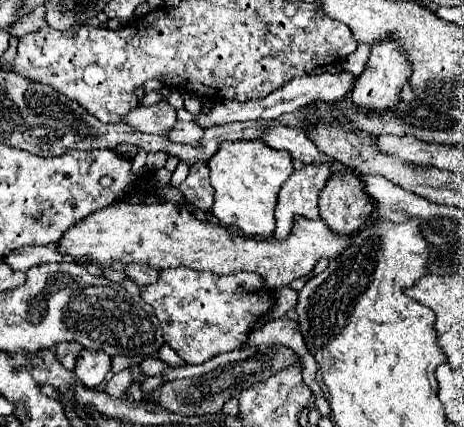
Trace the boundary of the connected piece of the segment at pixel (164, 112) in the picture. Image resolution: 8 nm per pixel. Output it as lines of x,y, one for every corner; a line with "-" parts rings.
163,99
161,103
151,105
151,107
135,107
123,119
123,123
133,127
135,131
153,133
153,135
161,135
161,137
167,137
169,127
173,127
175,121
177,121
175,109
167,103
167,99

